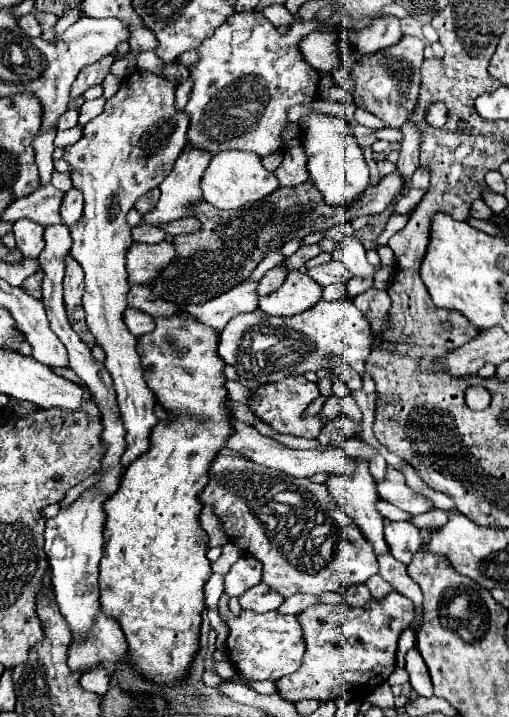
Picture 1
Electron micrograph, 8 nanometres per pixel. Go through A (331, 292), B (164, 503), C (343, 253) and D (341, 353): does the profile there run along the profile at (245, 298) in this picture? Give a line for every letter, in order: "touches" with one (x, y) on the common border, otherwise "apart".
A: apart
B: touches (201, 322)
C: apart
D: touches (239, 314)

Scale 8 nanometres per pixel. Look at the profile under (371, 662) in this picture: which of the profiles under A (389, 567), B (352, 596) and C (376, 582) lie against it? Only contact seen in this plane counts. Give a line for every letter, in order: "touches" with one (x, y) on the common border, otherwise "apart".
A: touches (406, 597)
B: touches (361, 605)
C: touches (383, 596)

